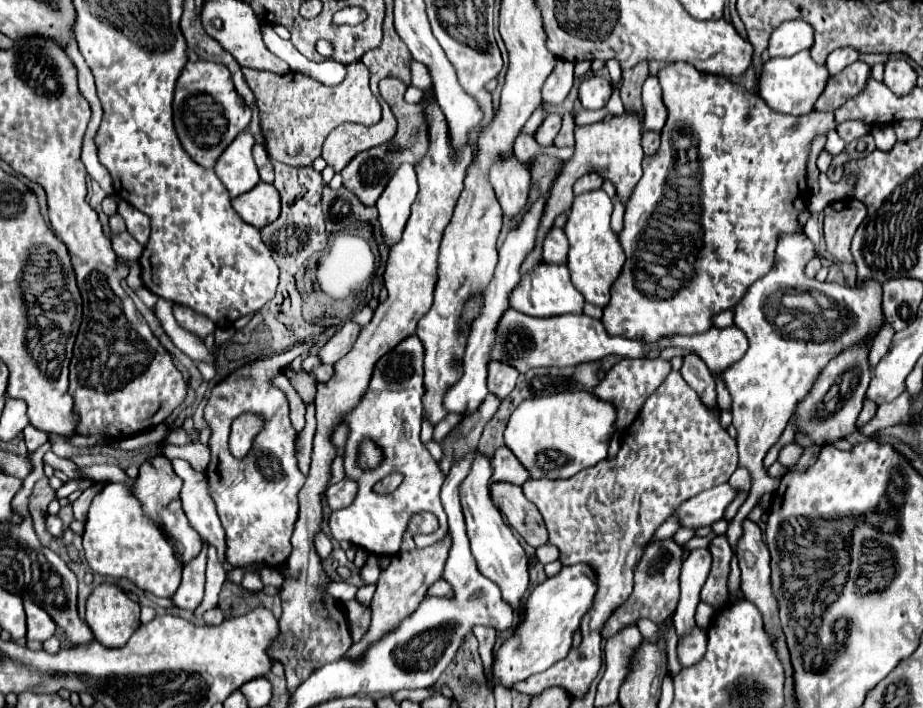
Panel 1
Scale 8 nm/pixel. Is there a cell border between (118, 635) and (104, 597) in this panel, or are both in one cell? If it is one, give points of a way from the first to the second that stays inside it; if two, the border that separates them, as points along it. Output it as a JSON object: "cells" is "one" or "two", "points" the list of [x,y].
{"cells":"one","points":[[109,616]]}

